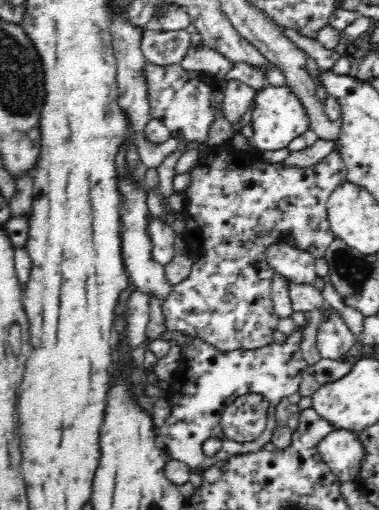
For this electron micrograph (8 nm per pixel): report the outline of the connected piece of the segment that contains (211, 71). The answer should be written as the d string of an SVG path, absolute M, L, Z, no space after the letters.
M206 44L191 45L180 63L184 70L202 71L216 80L224 79L234 68L234 63L229 58Z

